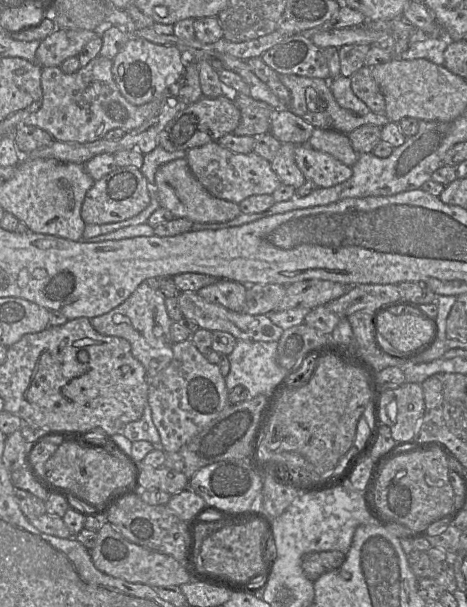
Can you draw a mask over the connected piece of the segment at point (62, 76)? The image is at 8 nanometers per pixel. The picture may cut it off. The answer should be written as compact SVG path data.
M97 56L86 66L80 67L78 71L72 74L64 73L60 67L42 67L42 105L36 112L26 116L21 124L37 126L47 131L56 141L87 143L103 139L108 131L116 128L120 128L127 133L156 116L171 95L172 89L163 92L146 104L133 105L121 94L112 74L112 64L112 59Z

